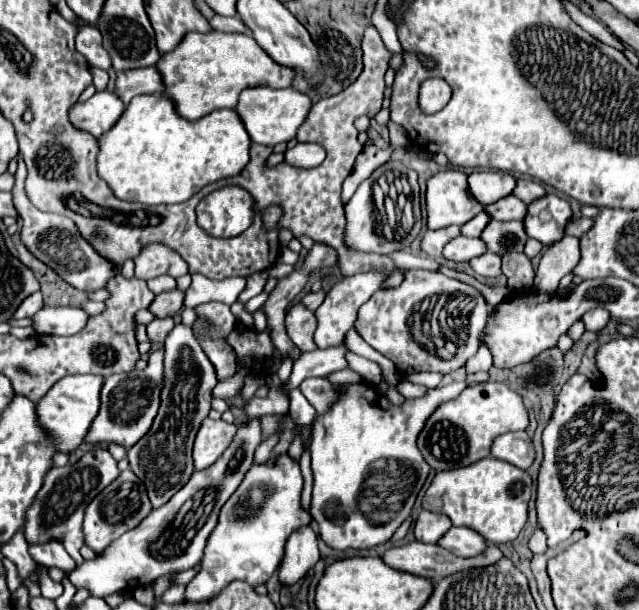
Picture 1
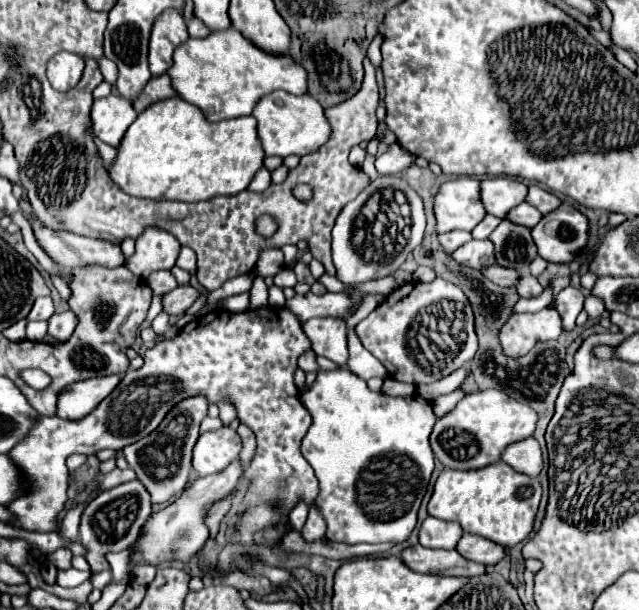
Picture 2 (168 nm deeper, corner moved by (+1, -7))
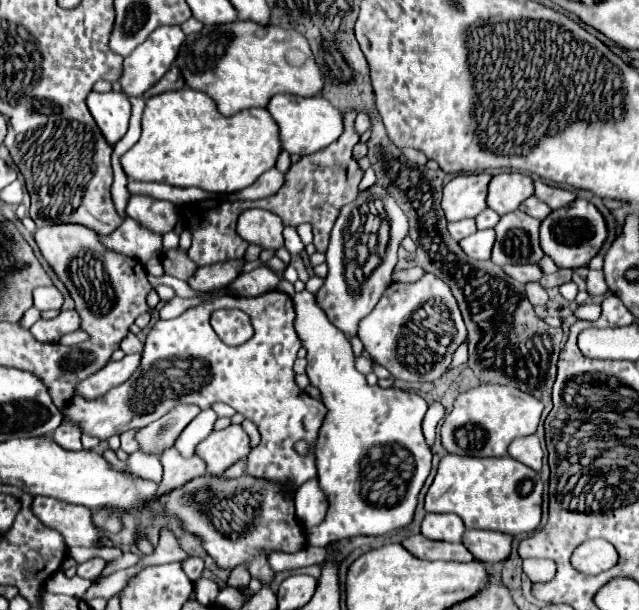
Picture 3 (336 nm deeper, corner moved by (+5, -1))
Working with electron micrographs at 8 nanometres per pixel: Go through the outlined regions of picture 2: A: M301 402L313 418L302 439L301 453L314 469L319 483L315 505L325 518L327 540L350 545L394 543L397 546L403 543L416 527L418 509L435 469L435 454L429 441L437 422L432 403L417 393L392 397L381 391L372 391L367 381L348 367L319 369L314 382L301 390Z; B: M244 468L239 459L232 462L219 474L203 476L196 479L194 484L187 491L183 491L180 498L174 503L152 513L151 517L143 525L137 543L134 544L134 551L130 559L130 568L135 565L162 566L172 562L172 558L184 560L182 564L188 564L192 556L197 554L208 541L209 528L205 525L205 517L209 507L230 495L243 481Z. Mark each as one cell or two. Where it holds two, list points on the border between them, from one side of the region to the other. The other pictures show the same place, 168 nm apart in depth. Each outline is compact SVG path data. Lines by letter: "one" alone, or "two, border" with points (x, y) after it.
A: one
B: one

